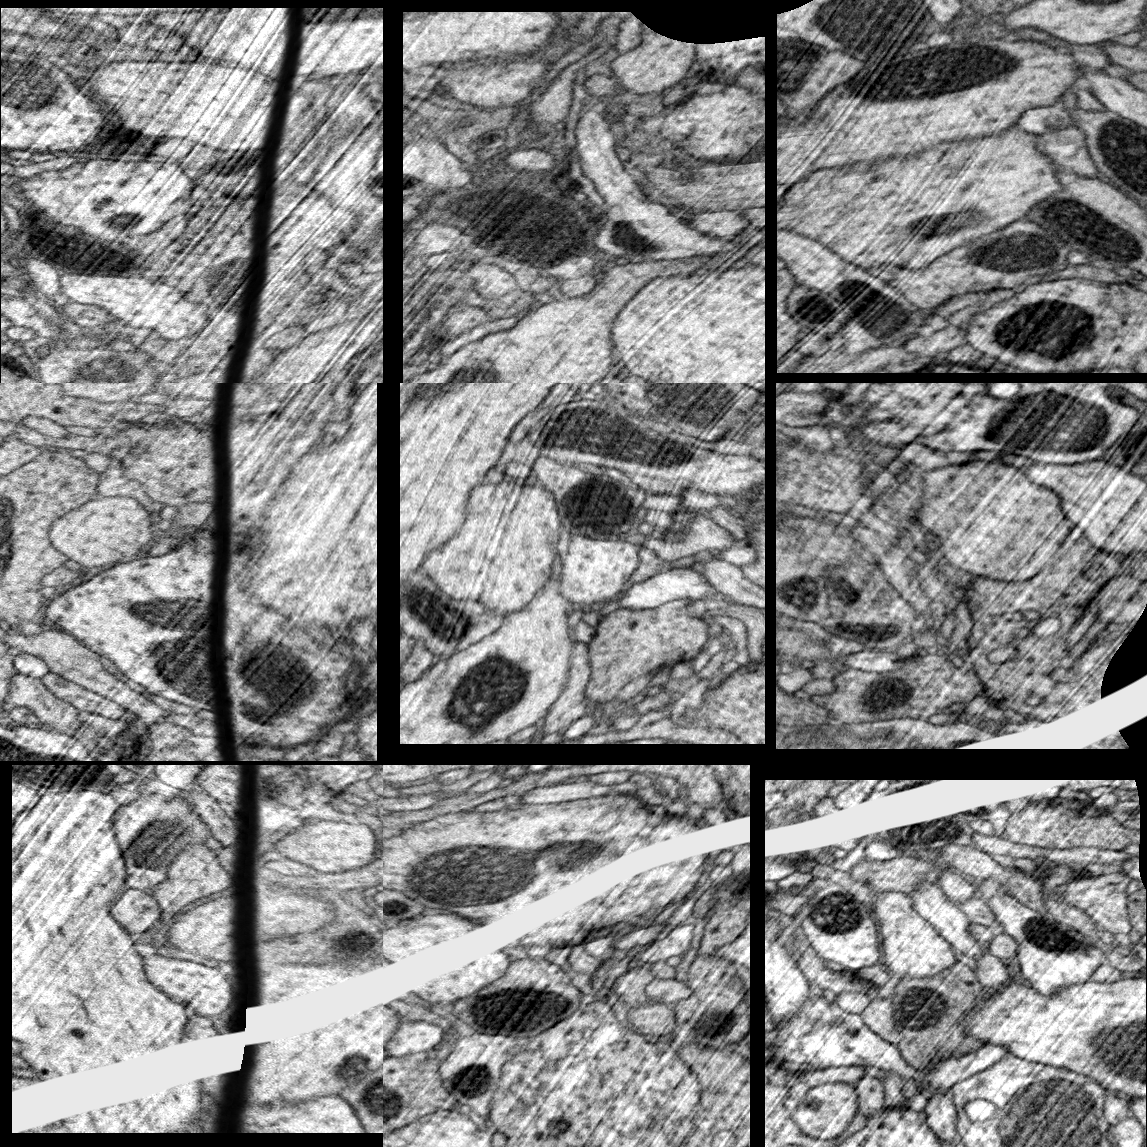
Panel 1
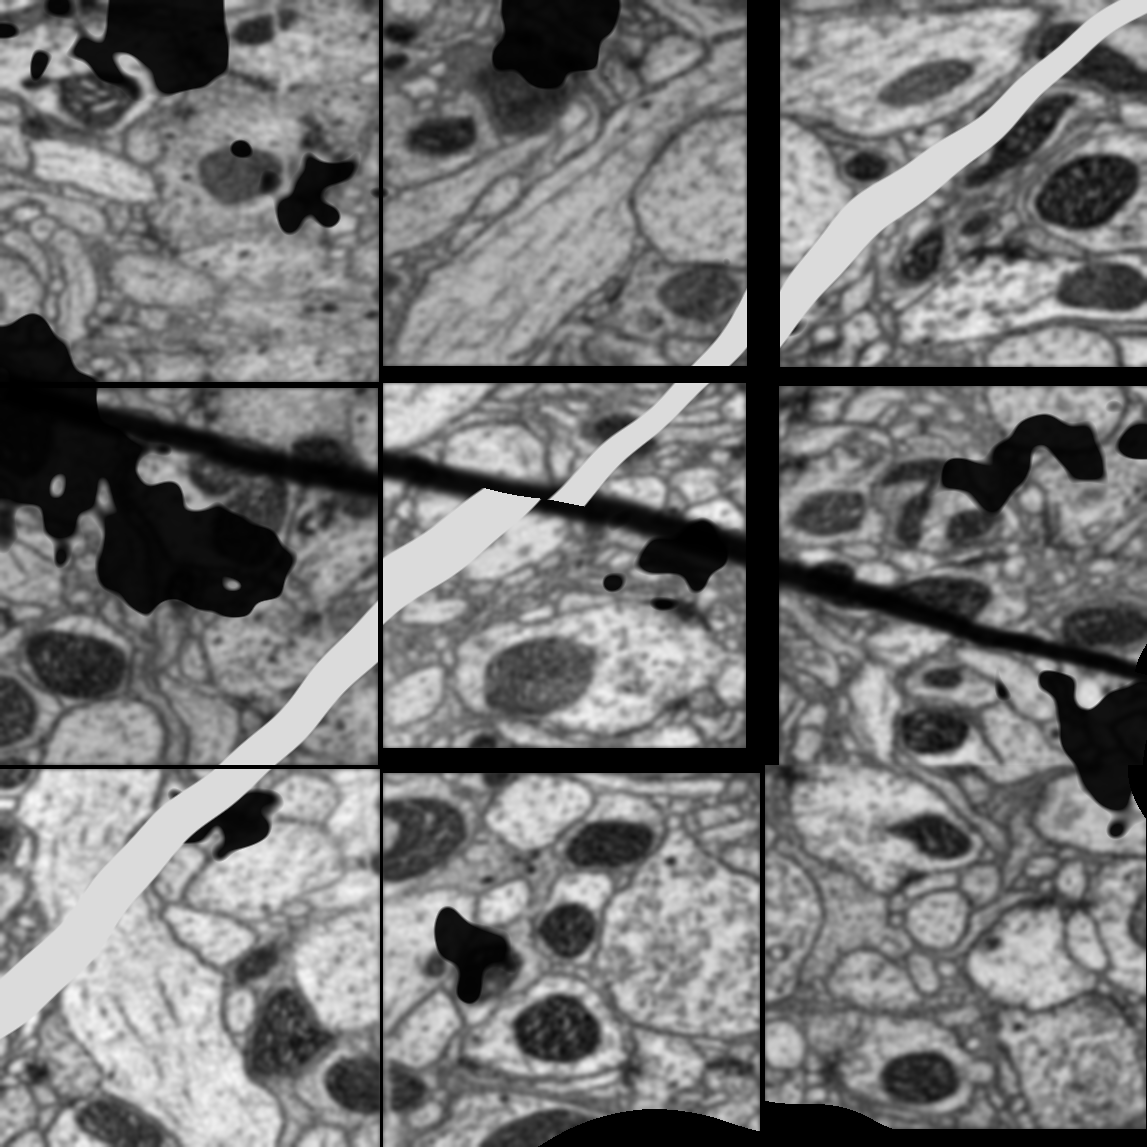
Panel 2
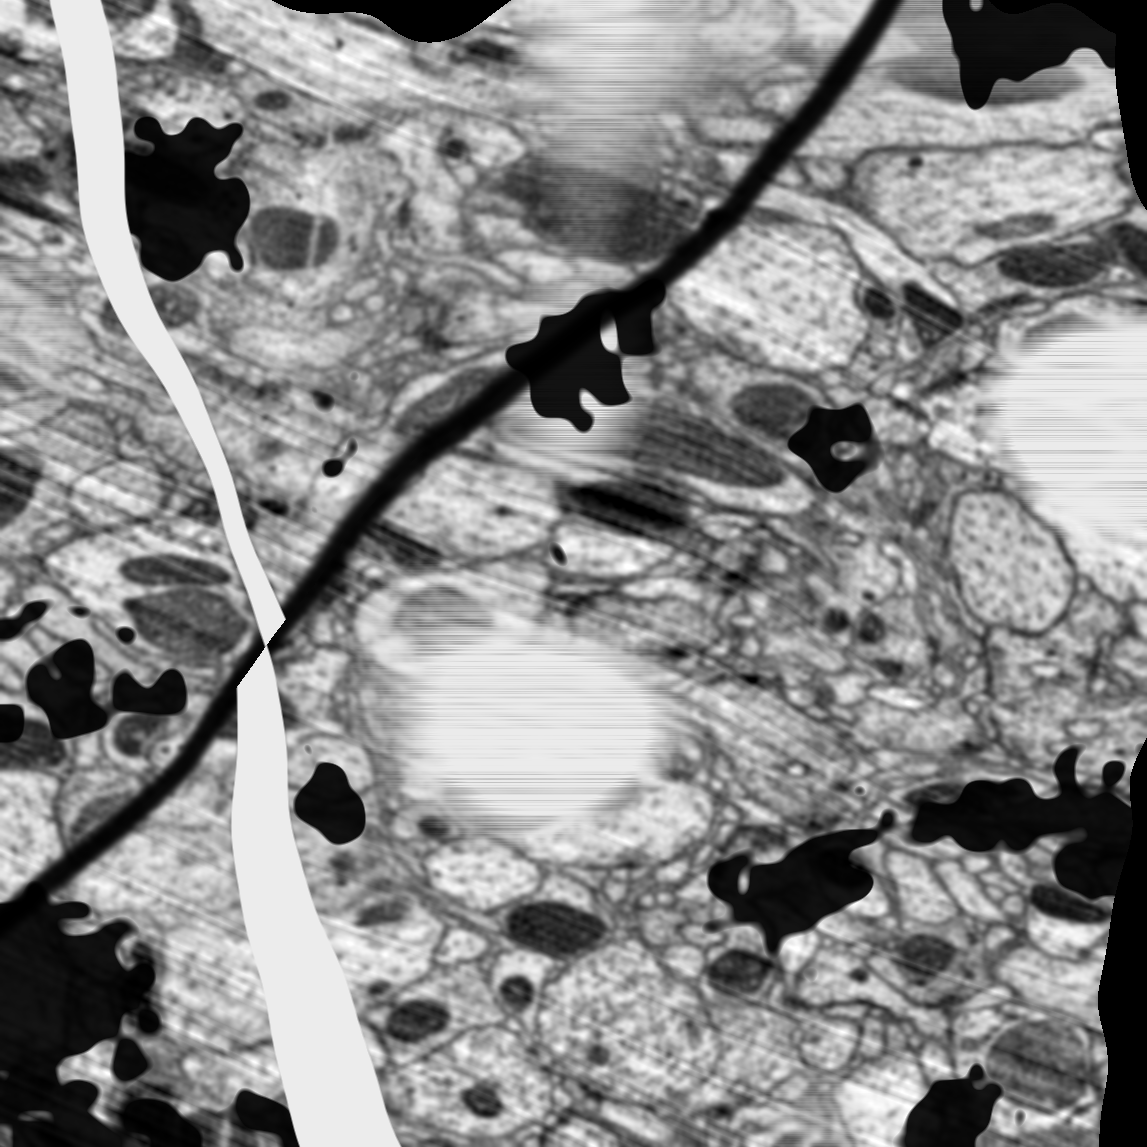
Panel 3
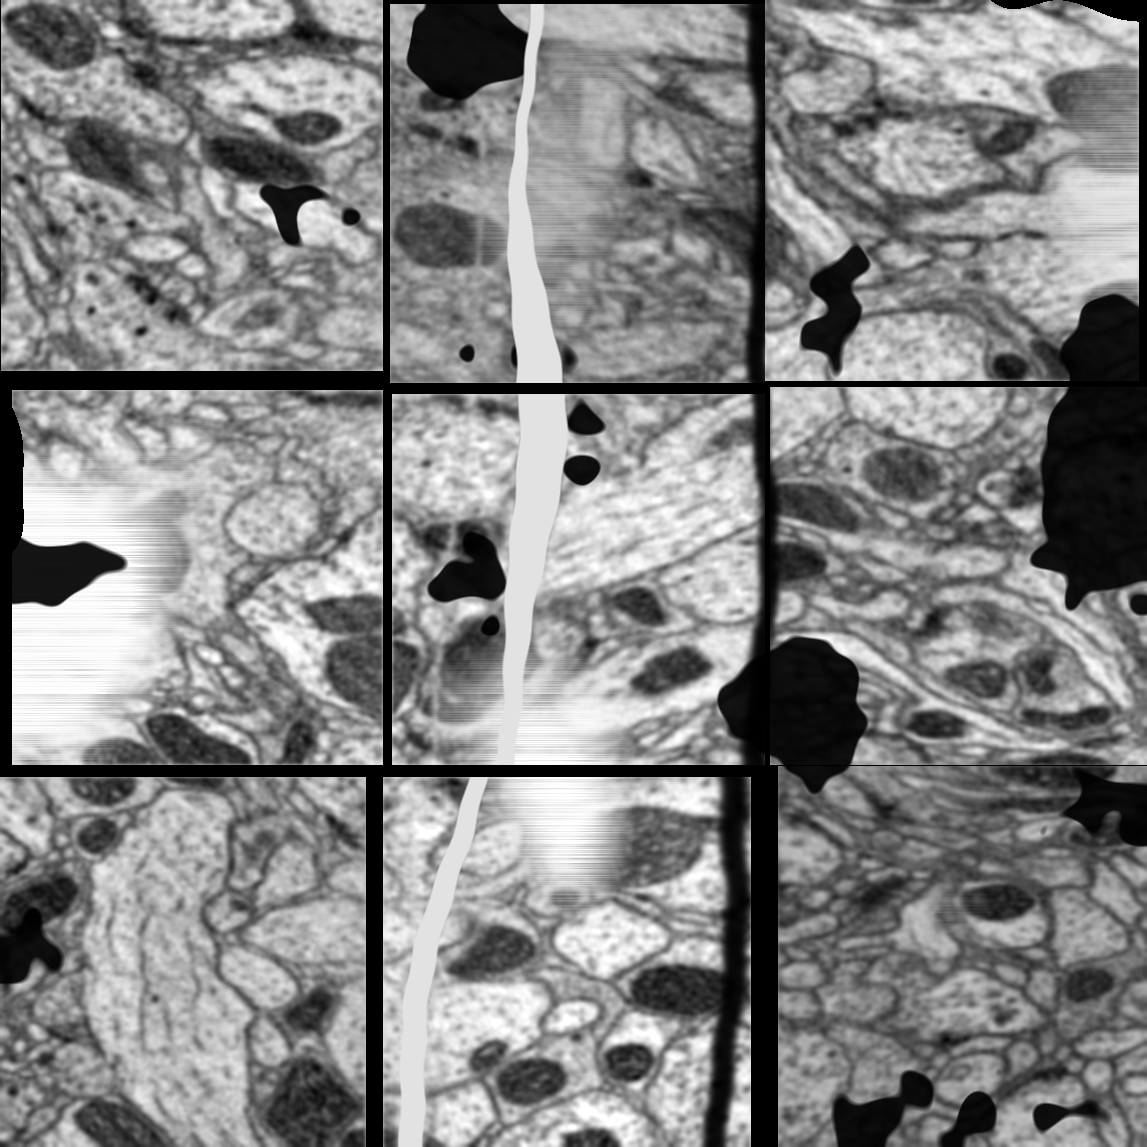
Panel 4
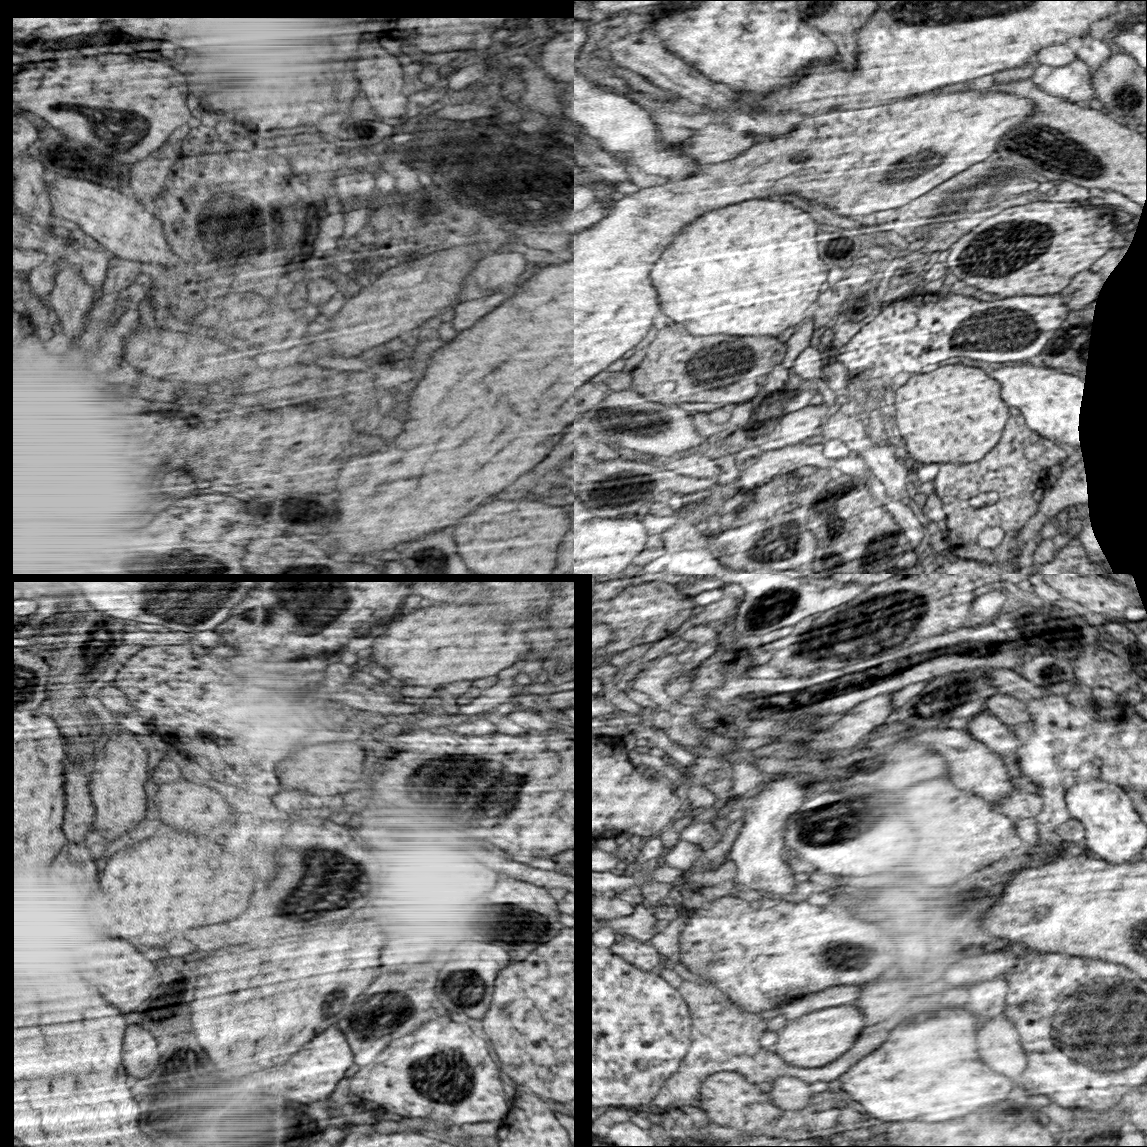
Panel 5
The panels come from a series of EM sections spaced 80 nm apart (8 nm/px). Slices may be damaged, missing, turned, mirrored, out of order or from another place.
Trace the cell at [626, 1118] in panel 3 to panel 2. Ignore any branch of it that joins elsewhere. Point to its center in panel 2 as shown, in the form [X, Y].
[785, 1047]

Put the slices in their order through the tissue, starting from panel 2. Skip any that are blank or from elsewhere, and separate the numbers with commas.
2, 5, 4, 1, 3

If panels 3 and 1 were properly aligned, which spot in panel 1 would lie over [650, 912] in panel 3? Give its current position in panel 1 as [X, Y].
[620, 978]

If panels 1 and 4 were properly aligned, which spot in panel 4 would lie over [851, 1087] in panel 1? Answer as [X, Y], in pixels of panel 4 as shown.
[1002, 1054]

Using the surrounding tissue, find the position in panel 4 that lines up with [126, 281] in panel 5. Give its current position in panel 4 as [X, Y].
[295, 259]

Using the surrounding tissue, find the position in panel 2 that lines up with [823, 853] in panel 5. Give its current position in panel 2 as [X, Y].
[926, 757]

